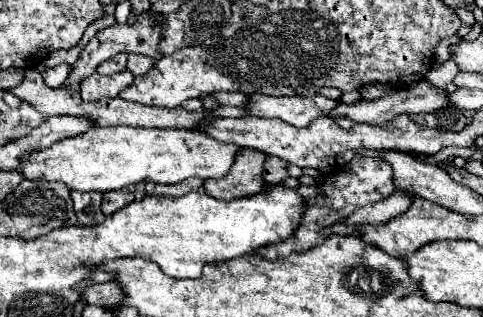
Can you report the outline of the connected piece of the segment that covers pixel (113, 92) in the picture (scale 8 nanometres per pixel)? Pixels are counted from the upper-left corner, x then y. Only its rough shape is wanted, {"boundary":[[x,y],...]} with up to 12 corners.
{"boundary":[[130,70],[100,76],[94,72],[82,84],[82,100],[116,98],[132,84]]}

